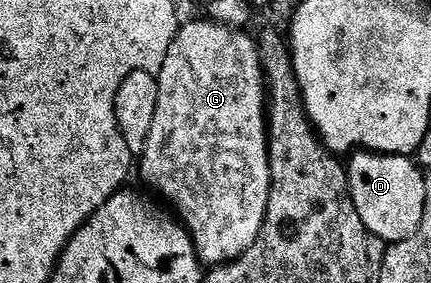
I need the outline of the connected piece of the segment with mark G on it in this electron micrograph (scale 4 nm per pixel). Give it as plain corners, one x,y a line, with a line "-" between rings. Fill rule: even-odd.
211,19
192,21
181,24
176,32
174,43
170,43
170,51
166,51
166,63
162,63
156,78
158,83
158,108
154,110
154,123
150,127
150,139
146,139
146,147
138,157
138,173
152,189
157,189
169,201
171,212
175,214
181,225
187,229
196,248
196,256
205,266
225,265
228,261
238,259
250,247
254,247
254,239
264,226
266,211
270,203
272,190
272,172
270,171
270,155
268,154
268,86
264,79
264,64
260,62
260,46
255,36
251,37
244,29
233,29
230,25
222,25

